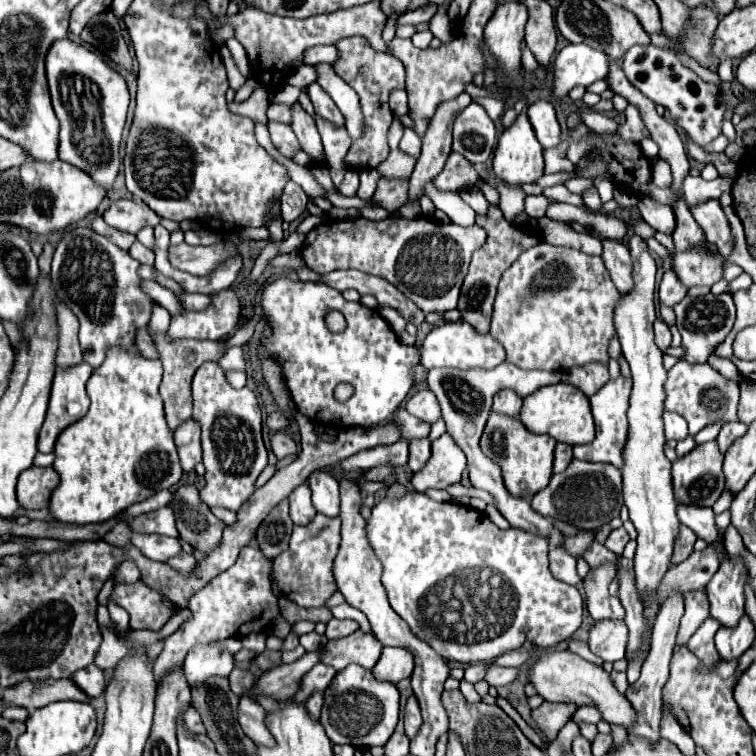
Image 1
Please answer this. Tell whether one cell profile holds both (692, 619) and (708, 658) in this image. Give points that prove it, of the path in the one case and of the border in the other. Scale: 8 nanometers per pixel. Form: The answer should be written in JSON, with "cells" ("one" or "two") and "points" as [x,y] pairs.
{"cells":"two","points":[[687,645],[688,640],[692,638],[692,636],[696,633],[696,630],[698,630],[698,628],[704,623],[704,620],[710,617]]}

